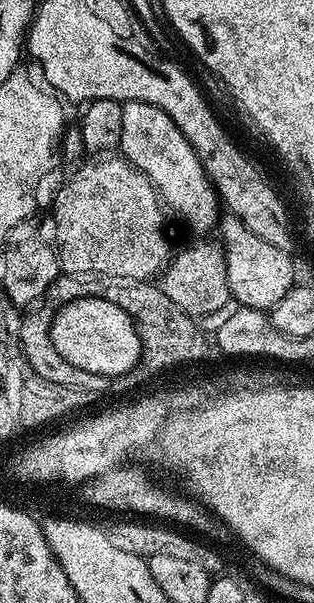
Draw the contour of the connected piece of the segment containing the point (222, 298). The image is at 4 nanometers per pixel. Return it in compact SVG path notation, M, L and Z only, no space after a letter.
M198 239L195 245L182 249L171 256L168 264L160 274L160 288L180 311L188 316L201 319L212 315L212 311L220 311L220 307L231 304L232 298L228 287L228 271L226 270L226 252L217 240Z

